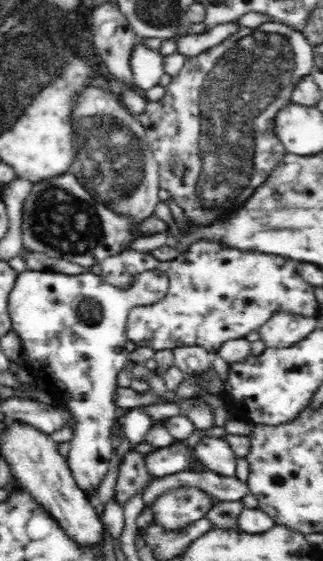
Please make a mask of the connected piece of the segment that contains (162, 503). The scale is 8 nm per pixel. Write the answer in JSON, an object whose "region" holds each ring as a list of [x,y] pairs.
{"region":[[[182,487],[171,490],[157,498],[149,508],[153,512],[153,523],[176,531],[185,529],[188,524],[206,518],[206,510],[215,504],[215,499],[201,490]]]}

